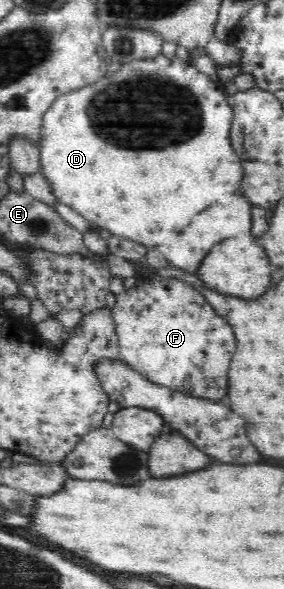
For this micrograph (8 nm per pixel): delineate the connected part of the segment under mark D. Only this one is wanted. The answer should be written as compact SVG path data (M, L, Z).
M160 54L154 58L133 60L130 73L134 77L138 73L162 75L172 83L180 81L182 75L196 75L188 85L200 105L202 131L194 139L168 149L132 151L108 143L92 131L88 117L90 97L112 81L106 75L102 81L60 97L43 115L39 145L41 174L50 182L58 201L87 219L94 230L107 229L136 243L166 245L168 239L176 237L174 233L178 229L190 223L194 213L200 213L214 203L208 199L212 195L204 195L204 167L224 181L224 191L228 189L224 195L230 195L243 178L242 161L229 140L233 109L227 101L226 91L199 72L190 61L178 60L175 56L167 59Z

